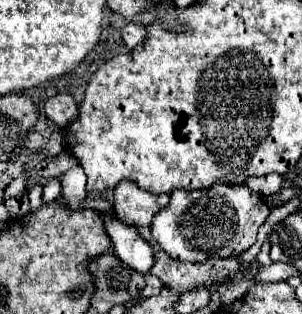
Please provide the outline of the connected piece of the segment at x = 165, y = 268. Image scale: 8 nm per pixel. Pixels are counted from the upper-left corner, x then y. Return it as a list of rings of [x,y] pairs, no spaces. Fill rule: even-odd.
[[[134,225],[136,227],[136,231],[140,233],[140,235],[144,235],[144,239],[148,239],[148,243],[150,243],[150,247],[154,249],[154,255],[156,255],[156,261],[154,261],[154,267],[152,267],[152,275],[154,277],[158,277],[162,283],[164,283],[164,287],[170,287],[170,289],[174,289],[174,291],[192,291],[192,289],[200,289],[200,287],[204,287],[204,289],[210,289],[210,287],[220,287],[220,285],[228,285],[228,283],[232,283],[232,277],[234,275],[238,275],[238,271],[242,271],[244,269],[244,265],[242,263],[238,263],[238,259],[236,257],[226,257],[226,259],[216,259],[216,257],[212,257],[212,259],[204,259],[204,261],[200,261],[200,263],[182,263],[182,261],[174,261],[158,243],[156,243],[156,239],[152,237],[152,233],[150,233],[150,227],[138,227],[138,225]]]

